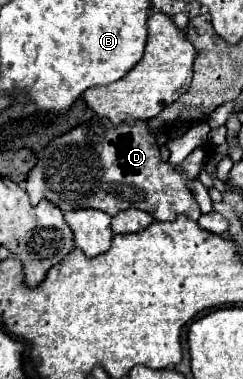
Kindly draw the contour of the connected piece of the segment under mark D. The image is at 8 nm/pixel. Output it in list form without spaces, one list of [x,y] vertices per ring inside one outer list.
[[[94,117],[72,131],[60,135],[54,139],[40,155],[36,167],[30,171],[26,179],[26,193],[30,195],[30,201],[36,205],[40,199],[52,201],[62,211],[74,211],[74,209],[102,209],[108,215],[114,215],[118,211],[136,207],[140,211],[152,213],[156,221],[174,221],[178,215],[188,215],[190,219],[198,221],[200,207],[186,187],[186,181],[196,179],[198,173],[204,167],[206,155],[210,151],[210,145],[196,147],[182,163],[180,167],[174,167],[170,161],[160,159],[160,147],[156,137],[152,135],[148,121],[136,121],[132,125],[120,123],[114,125],[106,117]]]

